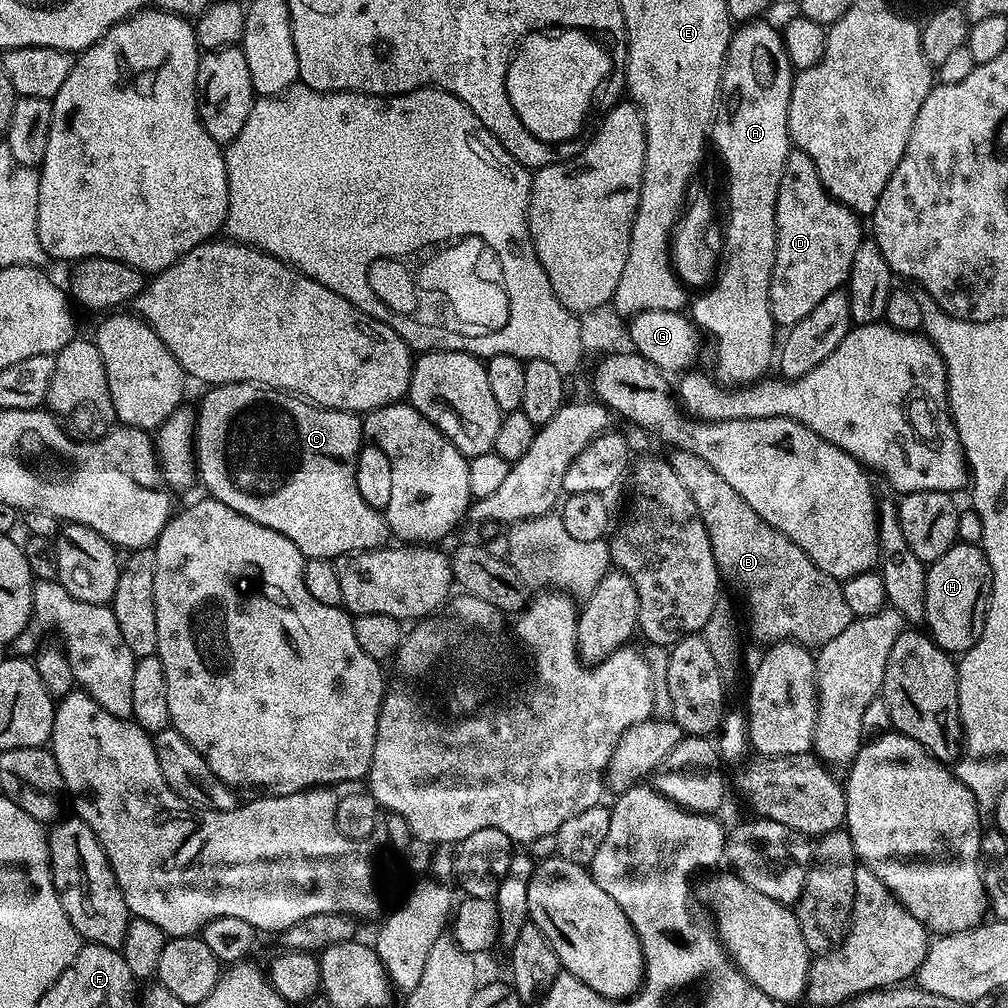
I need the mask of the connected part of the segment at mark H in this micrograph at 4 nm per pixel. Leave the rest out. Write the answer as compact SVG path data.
M957 542L947 548L936 560L927 565L924 578L924 619L928 624L931 639L949 654L963 654L976 642L978 635L978 616L976 620L976 607L980 604L980 595L985 595L986 585L990 580L988 561L984 559L984 553L975 544Z

